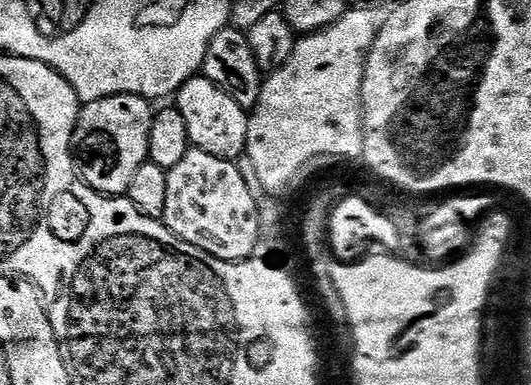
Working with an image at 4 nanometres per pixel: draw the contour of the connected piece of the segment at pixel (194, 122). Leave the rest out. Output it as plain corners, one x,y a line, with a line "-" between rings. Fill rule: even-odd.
196,74
192,80
186,80
179,87
177,107
181,118
185,118
185,126
189,130
189,138
194,147
222,160
238,161
239,157
246,153
248,109
229,98
229,94
222,92
203,75

